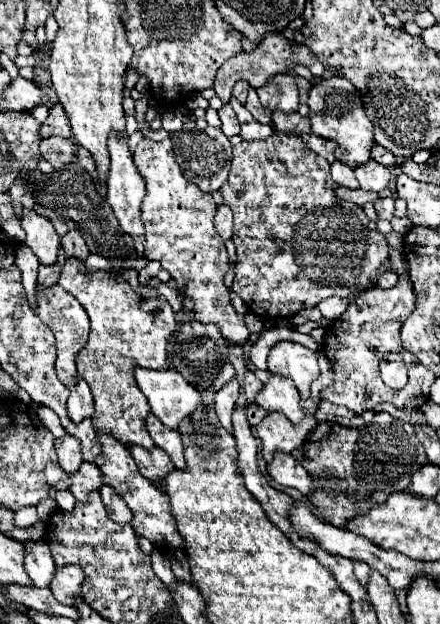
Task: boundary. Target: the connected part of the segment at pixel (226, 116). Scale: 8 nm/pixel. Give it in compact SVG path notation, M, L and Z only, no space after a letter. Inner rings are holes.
M223 105L221 109L219 109L219 117L221 117L221 129L223 129L223 133L227 135L227 137L233 137L233 135L239 135L239 129L241 127L237 127L237 117L235 117L235 111L229 107L229 105Z

